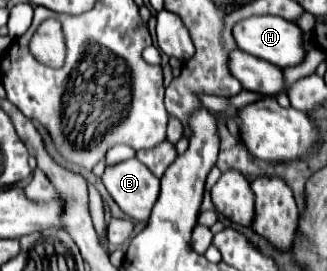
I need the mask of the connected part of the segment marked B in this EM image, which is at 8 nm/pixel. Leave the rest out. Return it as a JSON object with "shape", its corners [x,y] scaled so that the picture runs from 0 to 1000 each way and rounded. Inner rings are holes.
{"shape":[[[388,587],[327,616],[315,683],[382,793],[437,823],[456,815],[486,727],[486,661],[425,587]]]}

